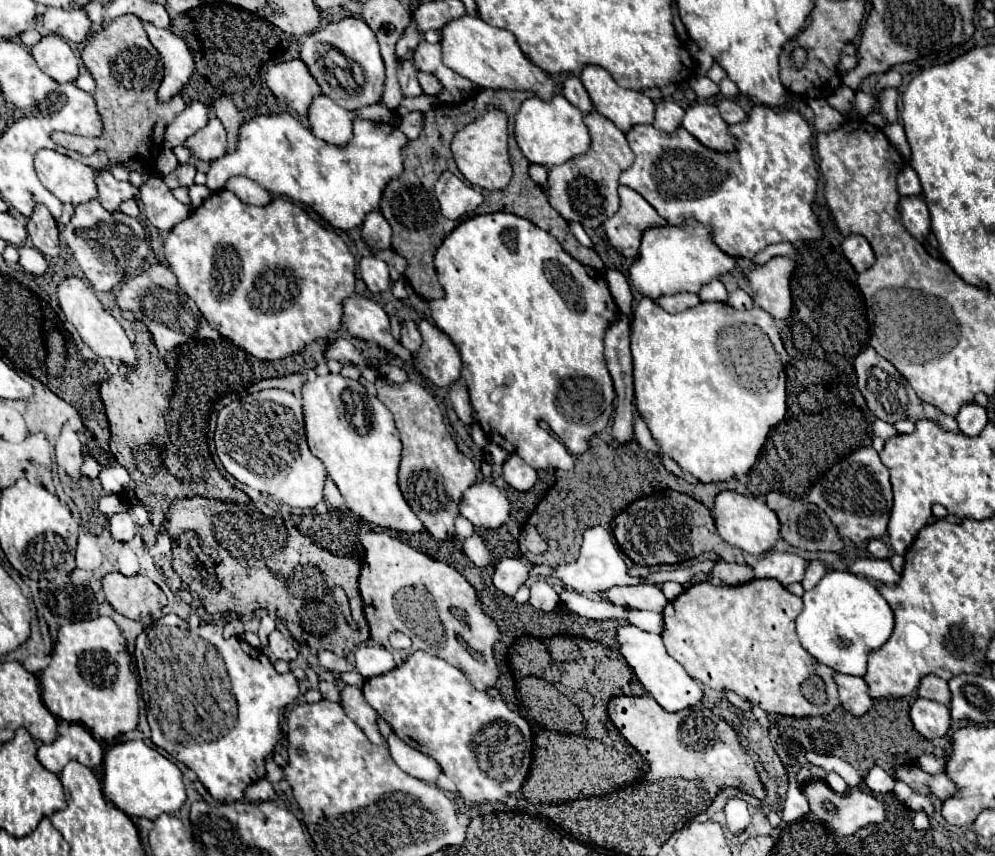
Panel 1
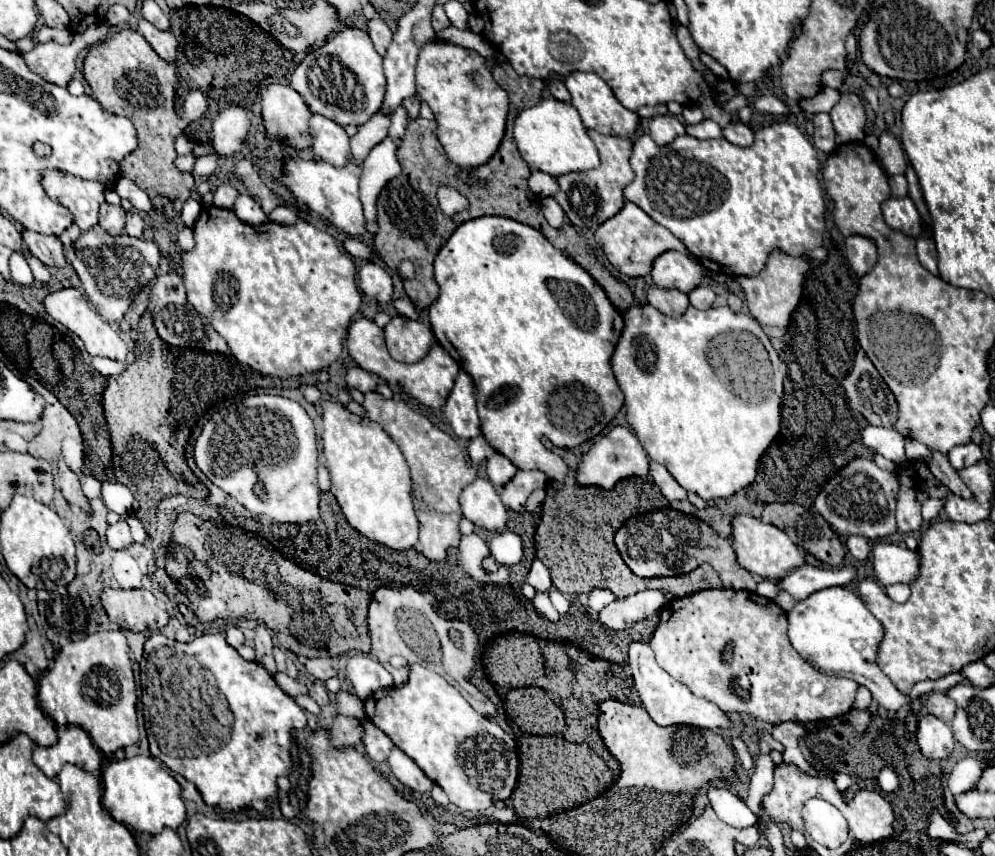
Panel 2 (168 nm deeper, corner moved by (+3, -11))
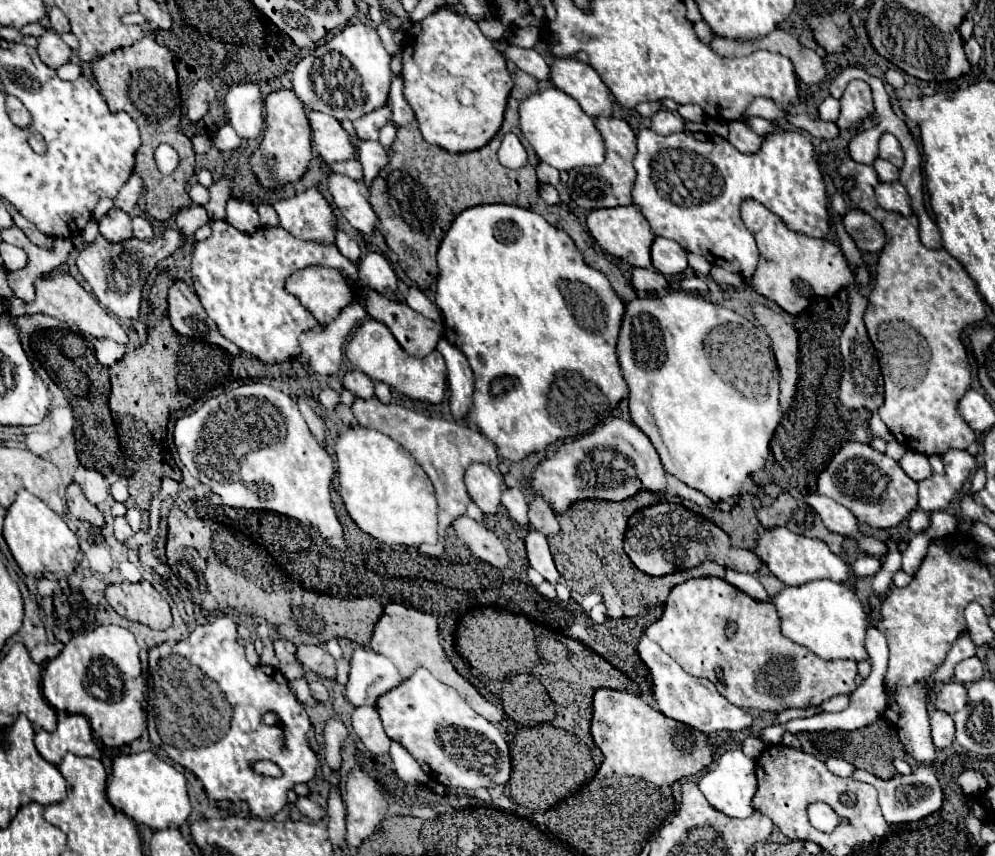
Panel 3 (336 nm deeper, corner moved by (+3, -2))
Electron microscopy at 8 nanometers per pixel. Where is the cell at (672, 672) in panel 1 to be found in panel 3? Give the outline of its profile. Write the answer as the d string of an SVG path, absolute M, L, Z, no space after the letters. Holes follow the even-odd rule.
M648 637L640 639L638 645L638 653L642 657L642 661L646 663L646 667L652 673L654 679L654 705L660 713L664 713L670 719L676 719L696 731L702 733L718 733L718 731L744 731L752 725L752 717L746 709L740 709L736 705L732 705L724 695L720 695L716 691L716 687L708 681L708 679L698 679L688 675L670 655L666 655L660 645L656 645L654 641L650 641Z

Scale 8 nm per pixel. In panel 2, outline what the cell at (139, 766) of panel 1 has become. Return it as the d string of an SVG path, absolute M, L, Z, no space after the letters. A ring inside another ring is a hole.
M134 756L112 762L102 772L102 804L114 820L138 830L156 834L162 828L176 830L186 820L186 808L180 798L180 784L174 776L152 756Z

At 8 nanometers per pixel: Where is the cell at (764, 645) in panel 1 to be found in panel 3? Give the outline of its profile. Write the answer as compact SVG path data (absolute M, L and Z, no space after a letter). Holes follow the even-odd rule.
M718 577L690 579L682 585L676 585L668 595L664 615L646 629L646 635L654 643L658 643L686 673L710 679L730 703L742 709L780 713L784 709L820 705L834 695L852 693L858 683L856 661L826 661L814 655L810 649L786 639L780 633L780 619L774 605L754 601L752 597L744 595L740 589Z

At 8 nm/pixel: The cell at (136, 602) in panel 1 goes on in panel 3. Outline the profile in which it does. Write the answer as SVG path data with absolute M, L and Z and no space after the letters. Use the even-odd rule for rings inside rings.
M148 581L108 585L106 599L128 621L138 621L152 629L168 629L172 625L168 601Z

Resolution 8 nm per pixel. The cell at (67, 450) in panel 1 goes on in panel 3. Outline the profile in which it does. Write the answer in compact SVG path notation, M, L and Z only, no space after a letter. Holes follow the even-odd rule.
M72 483L68 487L66 501L68 501L68 511L72 517L76 517L78 521L90 523L92 527L104 527L102 513L92 503L88 503L88 499L84 497L84 493L80 491L80 487L76 483Z

